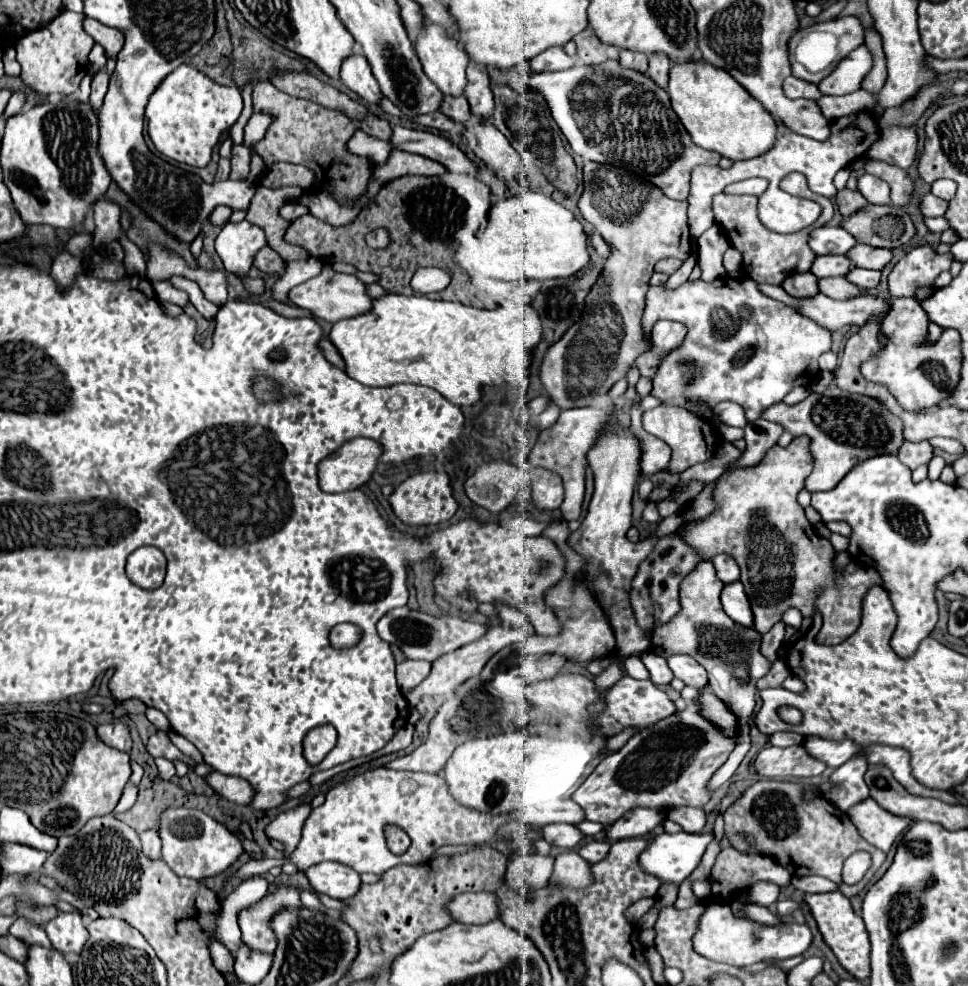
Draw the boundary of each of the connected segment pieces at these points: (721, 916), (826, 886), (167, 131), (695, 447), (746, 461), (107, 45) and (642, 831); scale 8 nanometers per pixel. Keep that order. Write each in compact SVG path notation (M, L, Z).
M710 904L702 914L698 932L694 934L694 950L714 962L726 962L734 966L752 966L762 960L784 960L804 954L812 944L812 932L806 924L780 924L760 926L750 920L738 920L732 916L728 904Z
M794 876L792 886L802 892L834 892L834 890L838 890L836 884L832 884L830 880L820 878L820 876L806 876L806 878Z
M182 64L162 80L148 100L148 136L164 156L202 168L212 160L212 150L220 142L222 132L234 126L240 112L242 94L238 88L216 84L196 68Z
M658 406L652 410L646 410L642 416L642 424L644 430L660 440L664 440L670 448L672 448L672 462L668 466L668 472L684 472L686 468L700 464L704 460L708 460L720 440L718 432L704 420L700 420L698 416L690 414L686 408L678 408L678 406Z
M758 418L754 422L750 422L746 428L744 428L744 440L746 440L746 452L744 456L734 464L730 466L732 470L736 468L748 468L748 466L754 466L758 464L766 450L772 448L776 444L776 440L782 436L784 428L780 424L774 424L774 422L768 422L764 418Z
M86 18L82 26L86 28L86 32L88 32L98 44L104 46L106 56L116 58L116 54L122 50L122 42L124 42L124 34L122 34L120 30L108 28L108 26L104 26L104 24L92 20L92 18Z
M634 808L626 812L626 816L618 818L608 830L606 838L612 842L626 840L626 838L640 838L650 834L662 820L666 818L664 810L650 810L650 808Z

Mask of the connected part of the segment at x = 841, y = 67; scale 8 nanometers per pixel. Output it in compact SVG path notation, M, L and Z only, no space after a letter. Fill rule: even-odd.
M862 44L852 54L848 54L848 58L844 58L838 64L838 68L818 84L818 88L822 94L830 96L852 94L854 90L862 88L860 84L864 76L870 72L870 68L872 68L872 54Z

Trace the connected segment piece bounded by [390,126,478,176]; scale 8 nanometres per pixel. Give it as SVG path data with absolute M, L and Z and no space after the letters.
M394 126L394 134L390 142L400 150L438 160L442 166L446 166L446 172L454 172L454 174L462 172L470 176L476 176L478 172L476 162L472 162L452 140L444 136L438 136L426 130Z

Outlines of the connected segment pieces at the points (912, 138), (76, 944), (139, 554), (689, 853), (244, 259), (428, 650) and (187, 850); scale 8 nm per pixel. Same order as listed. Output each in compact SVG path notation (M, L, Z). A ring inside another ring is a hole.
M892 124L884 128L882 136L868 148L868 158L872 160L882 160L888 164L894 164L902 170L908 170L914 160L916 160L916 150L918 150L918 136L916 136L916 126L900 126Z
M60 912L54 920L50 920L46 924L44 930L46 930L52 946L62 954L68 954L68 952L80 954L88 940L88 930L86 930L80 914Z
M142 546L128 556L126 574L136 586L144 590L158 588L166 574L166 558L158 548Z
M688 832L650 836L650 846L640 854L638 862L644 872L658 876L662 882L682 884L700 864L710 840L710 834Z
M242 220L238 224L228 222L216 238L216 252L222 258L224 270L238 278L248 274L256 252L264 246L266 236L262 228L248 224L248 220Z
M408 606L402 608L394 608L390 612L386 612L380 622L378 622L378 634L382 640L386 640L388 644L396 644L400 646L400 650L404 652L406 658L412 660L428 660L434 662L436 658L454 652L478 638L482 638L488 632L488 624L480 624L480 622L470 622L470 620L462 620L458 616L428 616L424 612L416 612L410 610Z
M166 808L158 820L158 834L162 840L162 860L172 868L174 874L194 880L224 872L244 852L240 840L228 832L224 824L216 822L202 810Z

